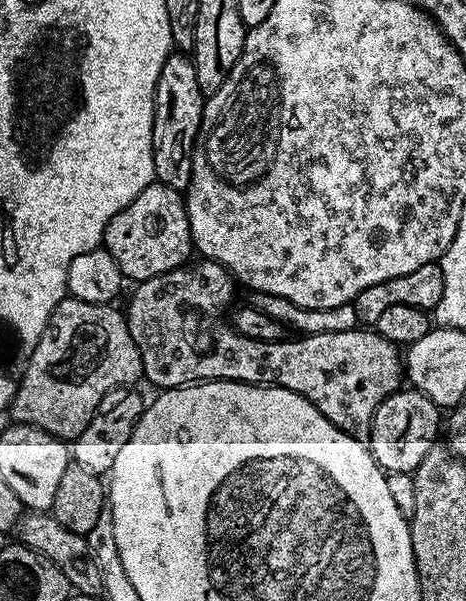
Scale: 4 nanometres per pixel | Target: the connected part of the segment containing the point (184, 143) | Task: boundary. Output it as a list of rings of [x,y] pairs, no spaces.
[[[170,52],[157,80],[153,96],[153,175],[160,184],[178,191],[189,187],[193,174],[193,154],[200,135],[200,125],[207,117],[206,94],[195,79],[192,56]]]

